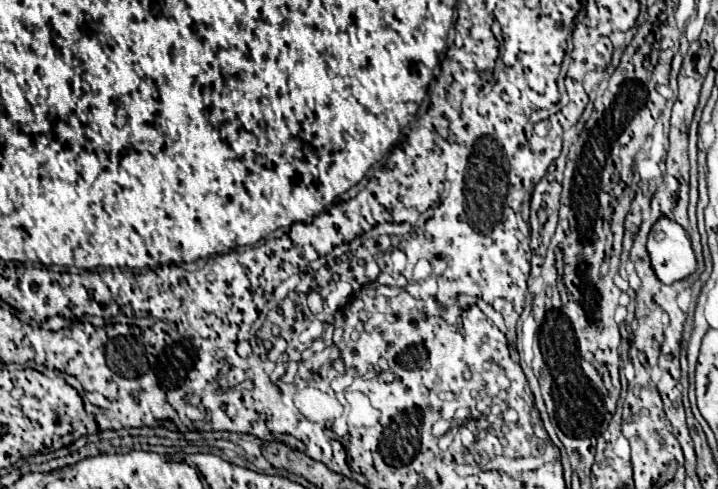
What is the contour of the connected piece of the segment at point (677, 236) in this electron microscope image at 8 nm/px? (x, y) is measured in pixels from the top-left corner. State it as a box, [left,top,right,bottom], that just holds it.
[648,217,696,285]

